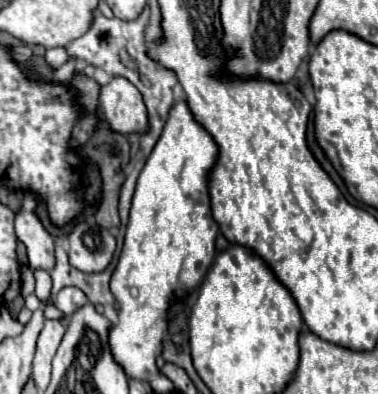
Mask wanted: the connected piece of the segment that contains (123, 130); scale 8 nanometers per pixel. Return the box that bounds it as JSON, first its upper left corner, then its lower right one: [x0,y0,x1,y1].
[99,77,149,135]

